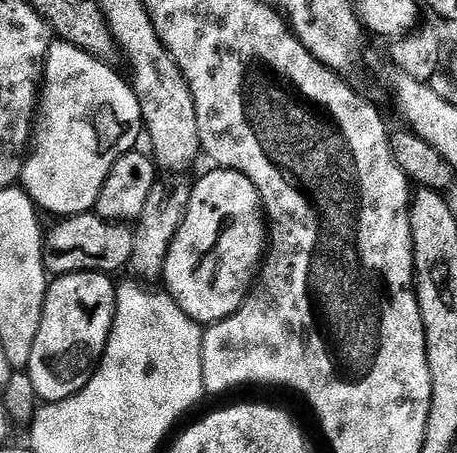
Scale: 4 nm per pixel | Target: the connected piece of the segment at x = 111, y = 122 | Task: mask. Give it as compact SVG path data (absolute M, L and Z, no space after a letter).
M53 43L49 46L49 56L45 59L43 88L39 93L39 108L36 110L35 124L31 130L31 148L28 150L23 162L23 188L32 197L33 204L40 207L44 212L46 209L49 213L61 213L57 215L60 215L62 218L75 217L78 213L90 212L96 206L97 200L99 199L99 191L109 177L111 167L116 163L117 158L121 154L132 150L136 136L143 130L139 99L133 94L132 84L122 74L121 78L111 66L105 64L109 63L106 63L100 57L92 57L89 53L83 52L82 49L74 45Z

